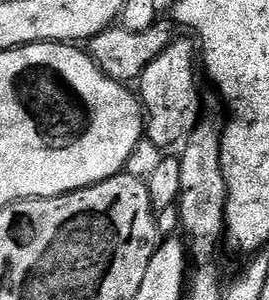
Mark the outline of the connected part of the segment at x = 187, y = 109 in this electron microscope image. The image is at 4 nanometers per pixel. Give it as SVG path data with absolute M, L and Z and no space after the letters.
M176 38L137 80L137 95L145 112L145 139L158 151L167 153L170 147L182 148L199 124L201 90L195 80L195 63L197 67L196 44L194 47L187 39Z

